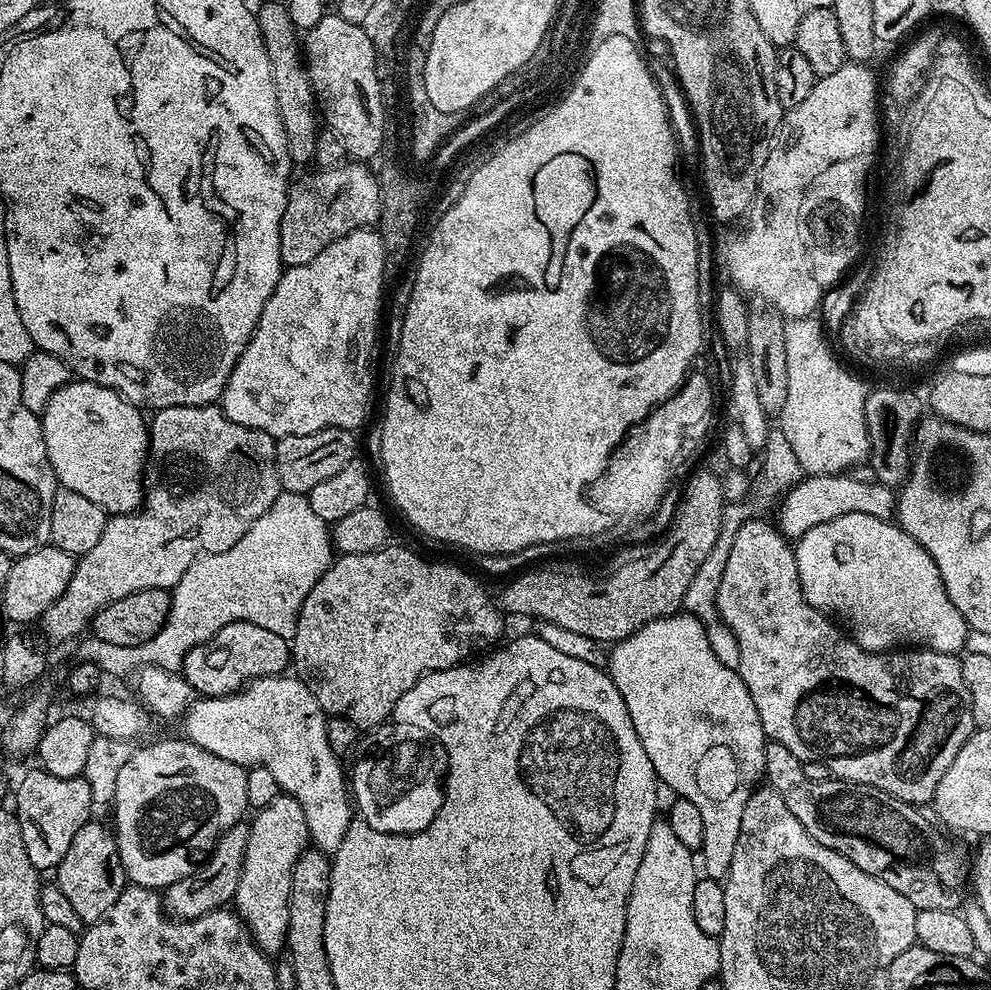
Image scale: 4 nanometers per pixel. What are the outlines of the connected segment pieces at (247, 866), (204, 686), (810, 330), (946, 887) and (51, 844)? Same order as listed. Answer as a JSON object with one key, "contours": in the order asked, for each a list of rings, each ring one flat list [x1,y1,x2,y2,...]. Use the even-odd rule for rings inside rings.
{"contours":[[[281,794,253,816,256,817,250,820,248,827,242,878,238,878,234,911,265,954,283,953,288,942,290,882,294,874,294,862,298,862,310,844,306,814,302,814,302,806,298,806,296,799]],[[235,620,222,626,214,638,194,646,194,650,186,654,182,675,193,693,201,697,229,696,231,692,238,692,244,685,261,680,263,676,281,675,289,664,289,641,262,626,254,626,254,622]],[[816,318,788,320,786,330,786,406,782,406,778,426,786,434,795,457,809,476,839,476,856,464,868,460,868,431,866,430,866,398,868,392,856,376,851,376,836,361,824,332]],[[768,740,764,745,764,775,770,787,778,794,782,794,786,810,790,810,790,814,794,814,794,818,802,822,806,834,810,834,814,842,842,854,850,862,854,862,858,870,866,870,866,874,886,882,886,886,910,898,916,909,929,908,954,912,965,903,964,883,967,880,969,883,970,880,969,861,968,864,964,861,963,854,943,836,945,833,931,819,928,821,920,813,923,811,917,805,902,802,874,786,851,784,849,780,833,778,826,782,814,782,811,778,806,778,801,760,790,754,786,746,773,740]],[[33,767,33,772,28,772,20,780,20,785,15,785,16,805,14,811,18,818,18,826,22,830,22,842,26,842,26,854,37,872,44,874,46,870,55,870,66,858,66,850,70,850,70,842,74,842,74,834,82,830,94,816,94,805,90,798,90,782,86,782,83,776,74,778,54,778,54,774,45,772,43,768]]]}

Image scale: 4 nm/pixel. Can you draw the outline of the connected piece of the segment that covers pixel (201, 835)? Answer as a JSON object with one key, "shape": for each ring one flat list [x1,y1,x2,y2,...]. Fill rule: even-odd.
{"shape":[[177,738,177,740,156,740,153,744,146,745,145,748,137,747,132,753,130,762,126,762,126,766,122,766,122,771,118,773,118,790,116,791,114,801,114,809,116,808,114,835,116,845,120,851,120,857,122,858,125,877,131,883,143,888,166,890,174,882,194,874,205,857,215,848,216,843,230,830,230,826,239,824,245,819,244,812,247,813,249,811,248,799,246,798,247,777,245,765,226,762,226,758,218,758,218,754,210,754,210,750,206,750,197,744,191,744,191,742,183,738]]}

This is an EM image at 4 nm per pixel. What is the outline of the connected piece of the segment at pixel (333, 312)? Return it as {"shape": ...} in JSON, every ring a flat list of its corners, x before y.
{"shape":[[371,227,359,228,326,246,322,254,318,254,306,266,284,268,280,273,280,281,270,294,266,306,262,310,262,318,258,318,258,326,250,338,250,342,242,350,234,370,230,374,228,384,220,395,218,404,223,408,230,422,238,422,238,426,250,426,254,430,262,430,274,438,281,436,297,436,298,434,314,434,327,428,346,428,357,430,364,424,368,416,368,407,372,404,372,355,376,352,376,331,380,328,380,307,384,304,384,252,379,231]]}

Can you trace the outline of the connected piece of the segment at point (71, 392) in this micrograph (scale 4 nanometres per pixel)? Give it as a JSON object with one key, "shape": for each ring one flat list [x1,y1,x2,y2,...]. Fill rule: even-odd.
{"shape":[[76,378,59,388,54,398,46,402,40,422,46,454,50,458,57,485,90,498,94,506,102,506,102,510,109,514,137,511,144,498,142,481,148,462,148,424,143,414,137,405,131,404,120,392,89,380]]}

